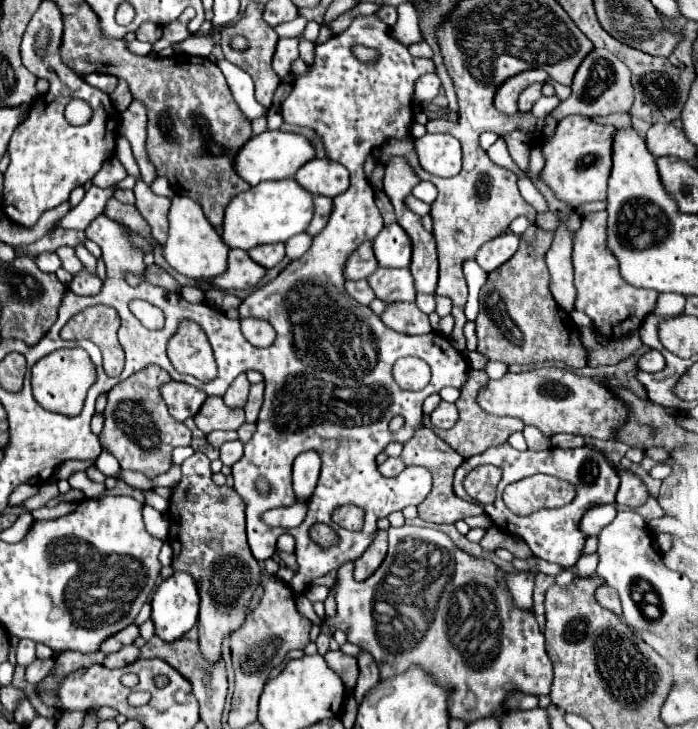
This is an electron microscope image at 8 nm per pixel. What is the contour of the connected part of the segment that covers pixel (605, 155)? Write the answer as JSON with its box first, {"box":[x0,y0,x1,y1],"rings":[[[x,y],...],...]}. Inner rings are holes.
{"box":[539,115,615,209],"rings":[[[569,115],[557,123],[551,137],[541,139],[541,151],[545,157],[545,167],[539,179],[555,193],[555,197],[567,203],[571,209],[583,203],[605,201],[607,197],[607,177],[611,171],[611,137],[615,127],[605,127],[593,123],[589,117]]]}

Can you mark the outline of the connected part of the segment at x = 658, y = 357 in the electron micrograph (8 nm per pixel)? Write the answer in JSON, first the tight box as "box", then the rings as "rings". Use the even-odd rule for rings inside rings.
{"box":[637,349,665,373],"rings":[[[649,349],[645,355],[641,355],[641,357],[639,357],[637,367],[639,367],[641,371],[655,373],[655,371],[659,371],[659,369],[663,369],[663,367],[665,367],[665,359],[663,359],[663,355],[661,355],[659,351]]]}

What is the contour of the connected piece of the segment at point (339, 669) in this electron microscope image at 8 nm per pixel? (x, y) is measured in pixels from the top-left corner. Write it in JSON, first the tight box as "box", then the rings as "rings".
{"box":[325,651,359,691],"rings":[[[329,651],[325,655],[325,661],[327,661],[327,665],[331,665],[331,669],[335,669],[335,673],[339,673],[343,685],[349,691],[353,691],[353,687],[357,683],[357,673],[359,673],[357,659],[345,655],[343,651]]]}

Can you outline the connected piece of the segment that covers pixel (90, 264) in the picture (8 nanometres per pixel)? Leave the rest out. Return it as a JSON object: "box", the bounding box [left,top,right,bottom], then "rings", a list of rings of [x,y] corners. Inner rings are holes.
{"box":[75,247,97,275],"rings":[[[75,247],[75,251],[77,251],[77,257],[81,259],[81,263],[83,263],[83,267],[91,273],[91,275],[95,275],[95,269],[97,269],[97,259],[85,249],[85,247]]]}

